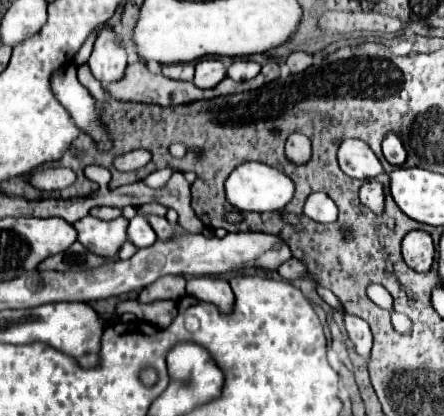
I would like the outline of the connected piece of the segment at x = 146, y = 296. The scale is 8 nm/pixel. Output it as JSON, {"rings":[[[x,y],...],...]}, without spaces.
{"rings":[[[163,275],[149,287],[139,293],[141,303],[151,303],[157,299],[181,299],[185,295],[185,277],[183,275]]]}

